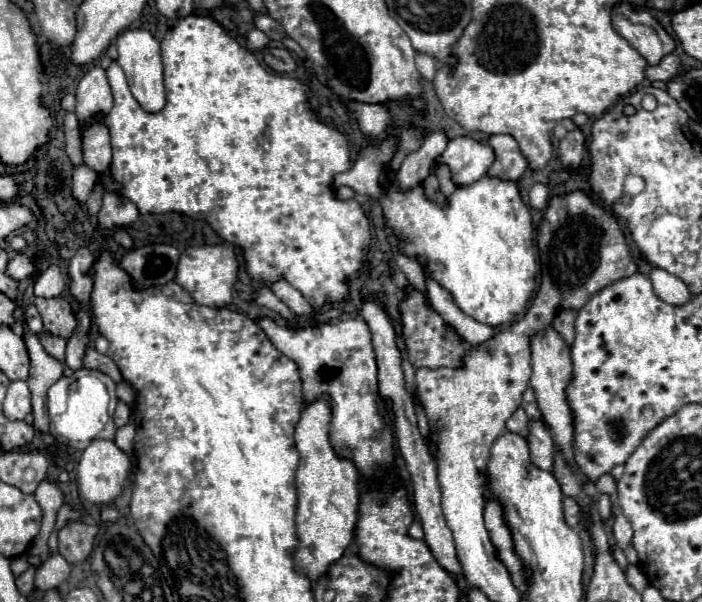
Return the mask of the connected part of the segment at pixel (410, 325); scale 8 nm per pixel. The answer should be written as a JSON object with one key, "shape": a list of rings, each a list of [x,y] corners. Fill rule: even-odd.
{"shape":[[[411,291],[409,297],[401,303],[401,315],[403,315],[403,339],[407,345],[409,361],[413,367],[459,367],[461,357],[467,351],[467,345],[457,337],[453,329],[445,325],[445,321],[425,305],[425,299],[419,291]]]}

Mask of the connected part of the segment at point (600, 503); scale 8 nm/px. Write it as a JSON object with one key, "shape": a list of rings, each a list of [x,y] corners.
{"shape":[[[601,493],[601,495],[597,497],[597,509],[599,509],[601,519],[607,521],[609,515],[611,515],[611,501],[609,501],[609,495],[607,495],[607,493]]]}

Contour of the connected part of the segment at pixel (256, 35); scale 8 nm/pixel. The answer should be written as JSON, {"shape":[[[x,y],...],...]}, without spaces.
{"shape":[[[253,29],[253,31],[247,35],[247,49],[251,49],[251,51],[261,51],[261,49],[267,47],[267,43],[269,43],[267,35],[261,33],[259,29]]]}

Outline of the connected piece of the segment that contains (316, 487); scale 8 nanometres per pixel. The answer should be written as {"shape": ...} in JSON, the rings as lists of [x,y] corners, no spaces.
{"shape":[[[319,397],[301,411],[301,421],[295,429],[295,445],[299,451],[297,467],[297,517],[295,529],[299,545],[293,553],[295,569],[311,579],[315,585],[331,563],[337,563],[345,555],[345,547],[353,539],[353,529],[357,521],[359,489],[357,489],[357,469],[351,461],[339,459],[329,443],[329,401]]]}

